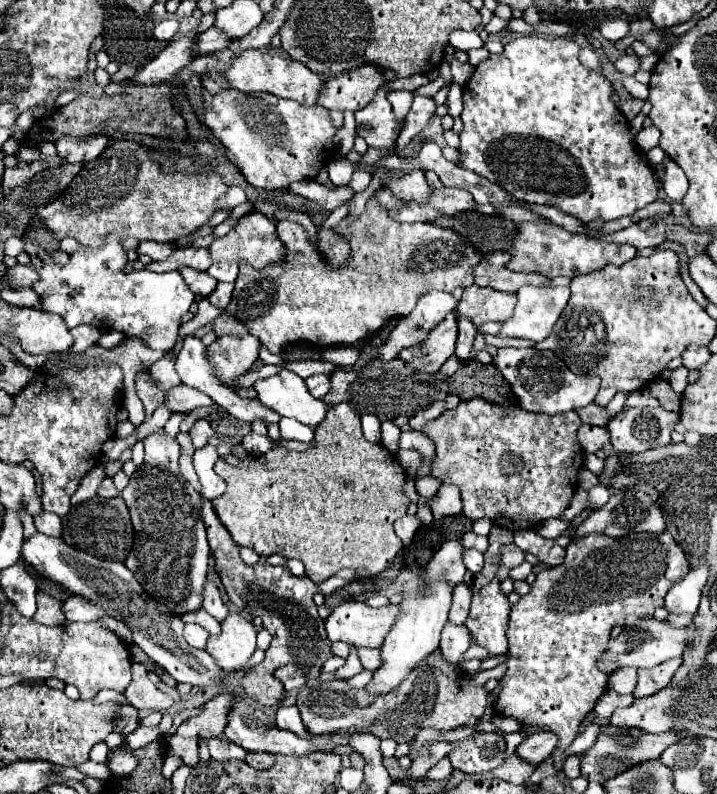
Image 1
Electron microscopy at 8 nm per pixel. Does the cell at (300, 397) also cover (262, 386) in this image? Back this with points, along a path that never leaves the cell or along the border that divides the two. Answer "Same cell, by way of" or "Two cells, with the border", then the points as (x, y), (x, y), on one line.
Same cell, by way of (281, 393)

